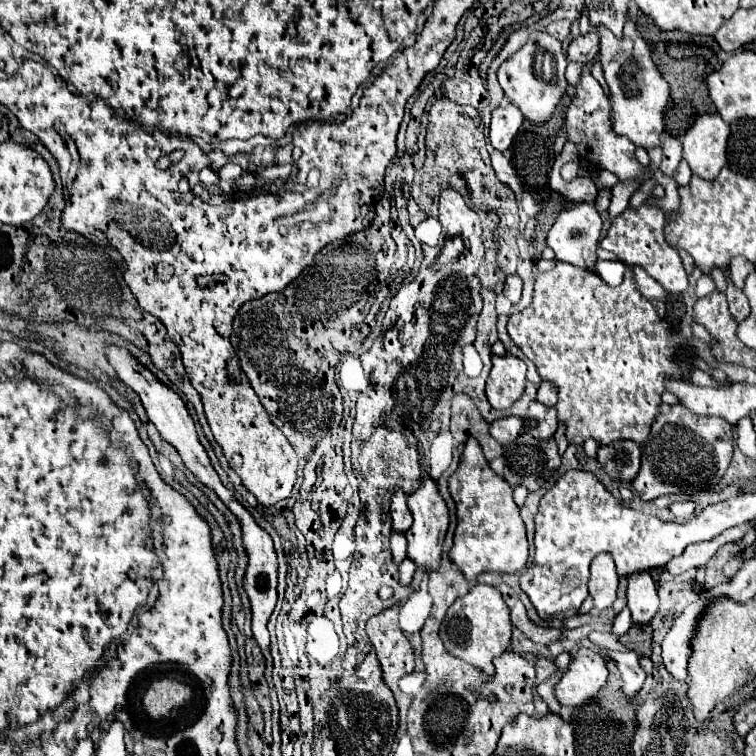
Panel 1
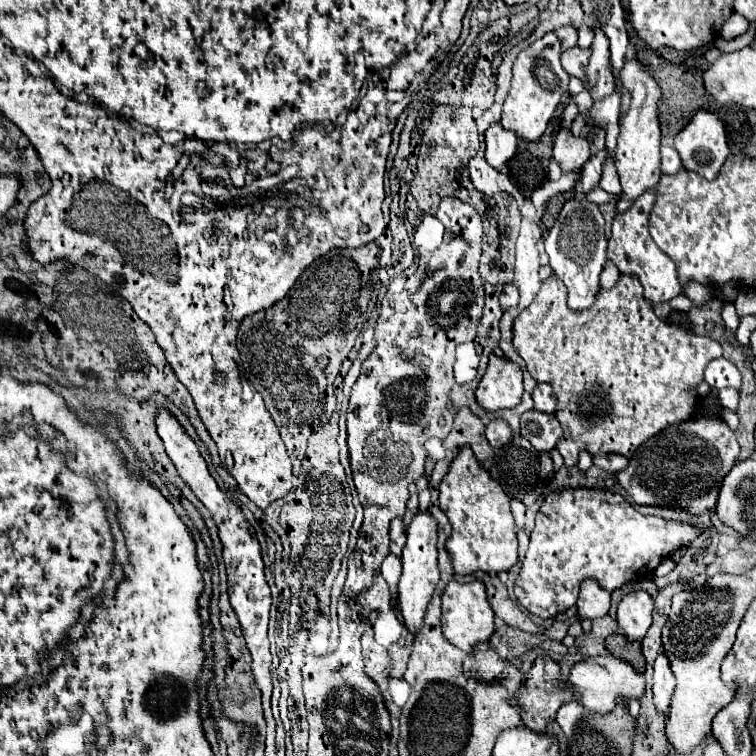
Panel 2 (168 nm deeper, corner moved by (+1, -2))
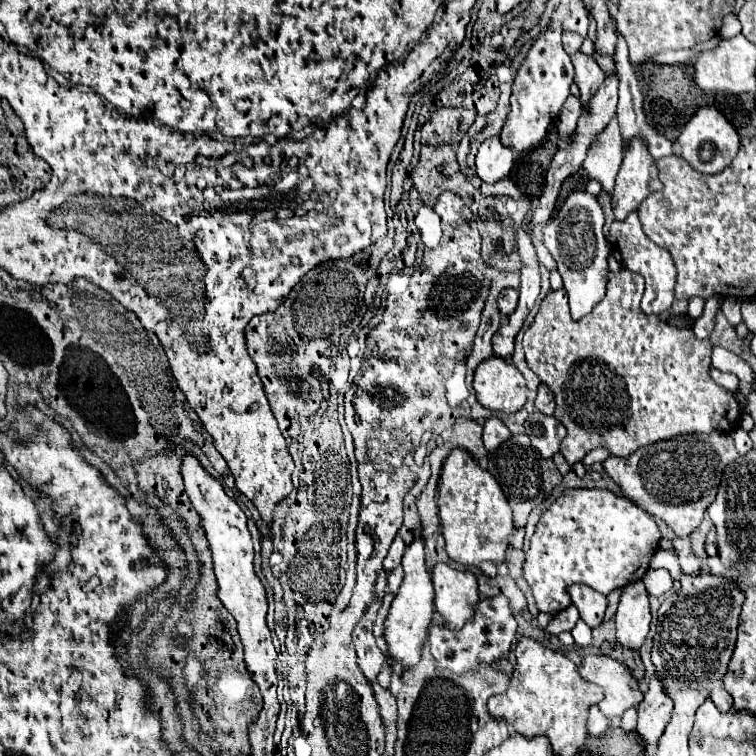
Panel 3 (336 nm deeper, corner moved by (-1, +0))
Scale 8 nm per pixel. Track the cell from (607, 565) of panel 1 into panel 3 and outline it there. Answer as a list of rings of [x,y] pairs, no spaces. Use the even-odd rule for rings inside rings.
[[[572,585],[570,587],[570,597],[572,603],[576,601],[576,609],[580,611],[580,619],[590,625],[590,627],[598,627],[604,621],[604,611],[608,607],[608,599],[586,587],[586,585]]]

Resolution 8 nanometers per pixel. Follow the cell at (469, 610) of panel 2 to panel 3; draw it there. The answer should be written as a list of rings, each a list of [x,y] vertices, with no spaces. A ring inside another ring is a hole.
[[[436,565],[432,571],[436,591],[434,605],[452,629],[462,629],[474,617],[474,607],[480,603],[478,581],[470,571],[456,571],[448,565]]]

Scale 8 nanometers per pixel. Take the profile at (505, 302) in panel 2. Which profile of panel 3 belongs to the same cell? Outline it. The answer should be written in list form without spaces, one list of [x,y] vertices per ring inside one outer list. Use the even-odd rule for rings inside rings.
[[[504,289],[500,293],[500,297],[498,297],[498,309],[500,309],[500,313],[510,315],[510,313],[514,313],[516,305],[518,305],[518,291],[516,289]]]

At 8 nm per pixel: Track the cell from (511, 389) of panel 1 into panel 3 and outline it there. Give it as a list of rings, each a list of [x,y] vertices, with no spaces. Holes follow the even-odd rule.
[[[496,355],[478,365],[474,373],[474,391],[480,405],[500,413],[520,411],[528,393],[522,373]]]

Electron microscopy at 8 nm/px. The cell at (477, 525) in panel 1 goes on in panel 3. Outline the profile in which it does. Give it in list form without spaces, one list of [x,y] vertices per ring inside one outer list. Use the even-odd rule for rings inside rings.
[[[454,449],[450,453],[442,467],[440,479],[442,483],[438,489],[438,509],[442,535],[446,539],[446,553],[456,563],[478,567],[488,577],[496,577],[514,533],[512,509],[498,481],[494,481],[494,477],[490,477],[490,473],[484,471],[464,449]]]

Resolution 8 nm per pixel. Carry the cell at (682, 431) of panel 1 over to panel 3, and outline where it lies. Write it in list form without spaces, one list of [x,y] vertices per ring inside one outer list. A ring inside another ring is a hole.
[[[684,433],[674,439],[646,445],[626,459],[608,457],[604,471],[622,487],[624,495],[648,513],[662,517],[676,535],[690,535],[716,499],[722,471],[738,457],[730,433]]]

